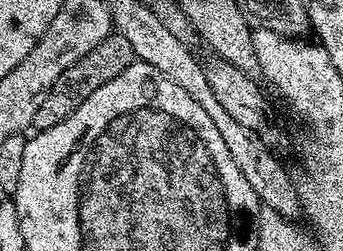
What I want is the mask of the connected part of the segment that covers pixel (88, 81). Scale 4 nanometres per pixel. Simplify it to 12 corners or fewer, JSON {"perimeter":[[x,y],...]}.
{"perimeter":[[113,31],[58,75],[34,114],[39,131],[74,115],[122,75],[134,47]]}

